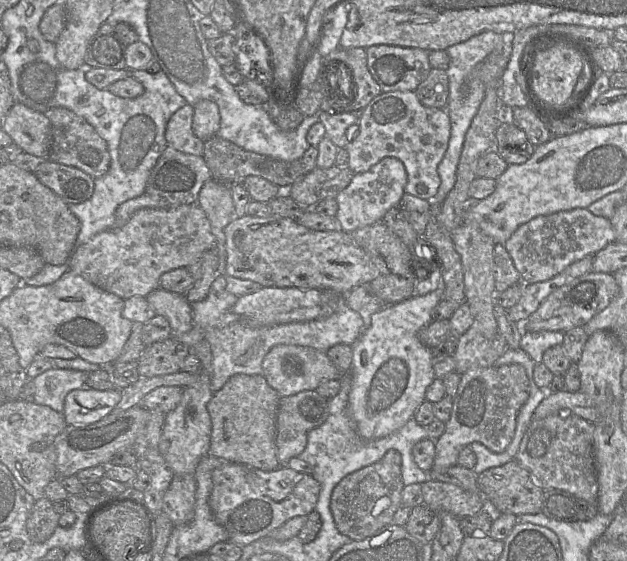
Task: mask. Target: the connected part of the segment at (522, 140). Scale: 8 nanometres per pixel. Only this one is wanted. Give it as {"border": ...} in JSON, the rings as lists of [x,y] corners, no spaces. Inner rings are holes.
{"border":[[[503,121],[495,132],[494,149],[508,165],[525,163],[535,148],[525,132],[512,122]]]}

